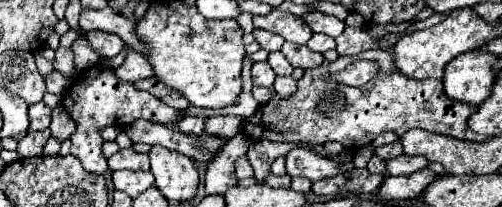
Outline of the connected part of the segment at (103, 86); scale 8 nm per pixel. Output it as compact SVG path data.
M96 65L92 69L82 71L76 77L76 81L66 89L66 93L62 97L62 105L70 113L74 123L78 125L76 133L70 137L70 141L72 141L70 153L74 157L78 157L82 161L84 169L90 173L104 173L108 169L108 163L100 149L102 141L104 141L100 137L100 127L106 127L106 125L124 127L124 125L132 125L138 119L146 119L146 121L160 123L160 125L174 125L176 121L180 121L184 117L182 111L164 105L150 93L142 93L142 91L134 89L132 83L118 81L114 71L104 65Z

